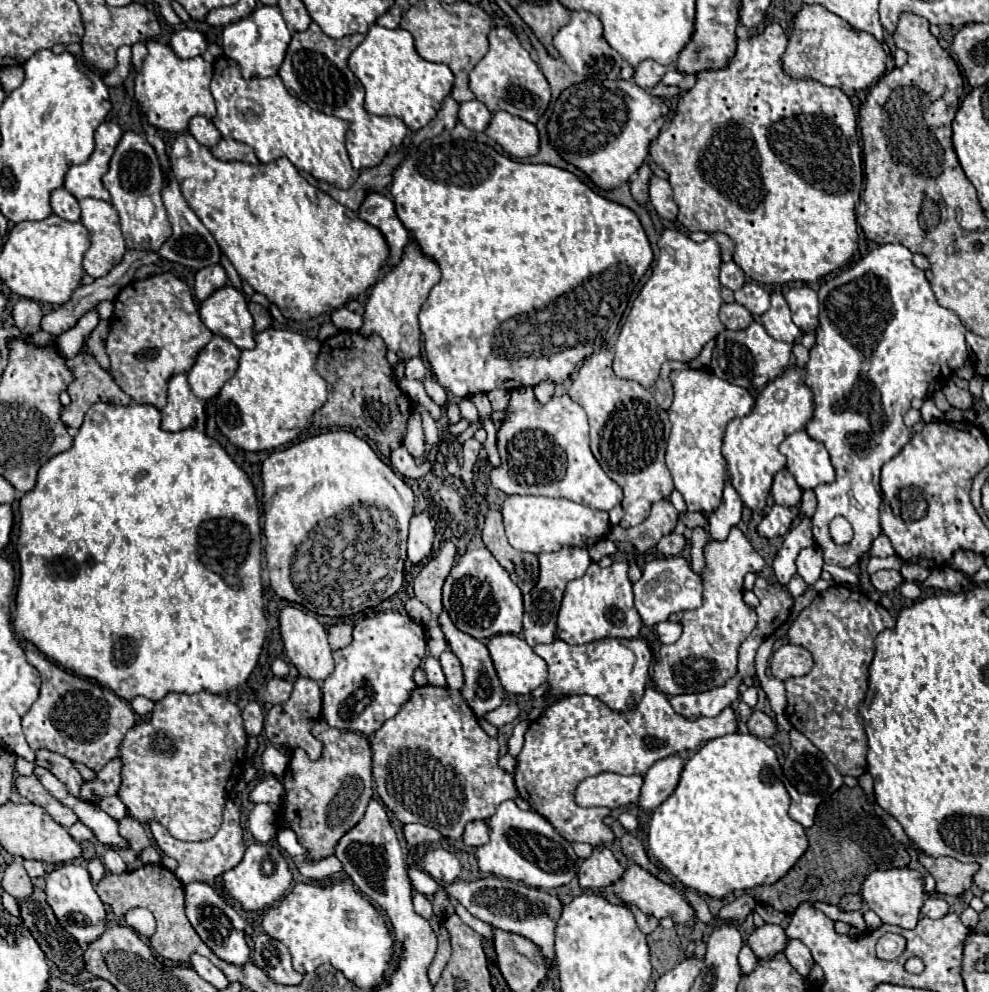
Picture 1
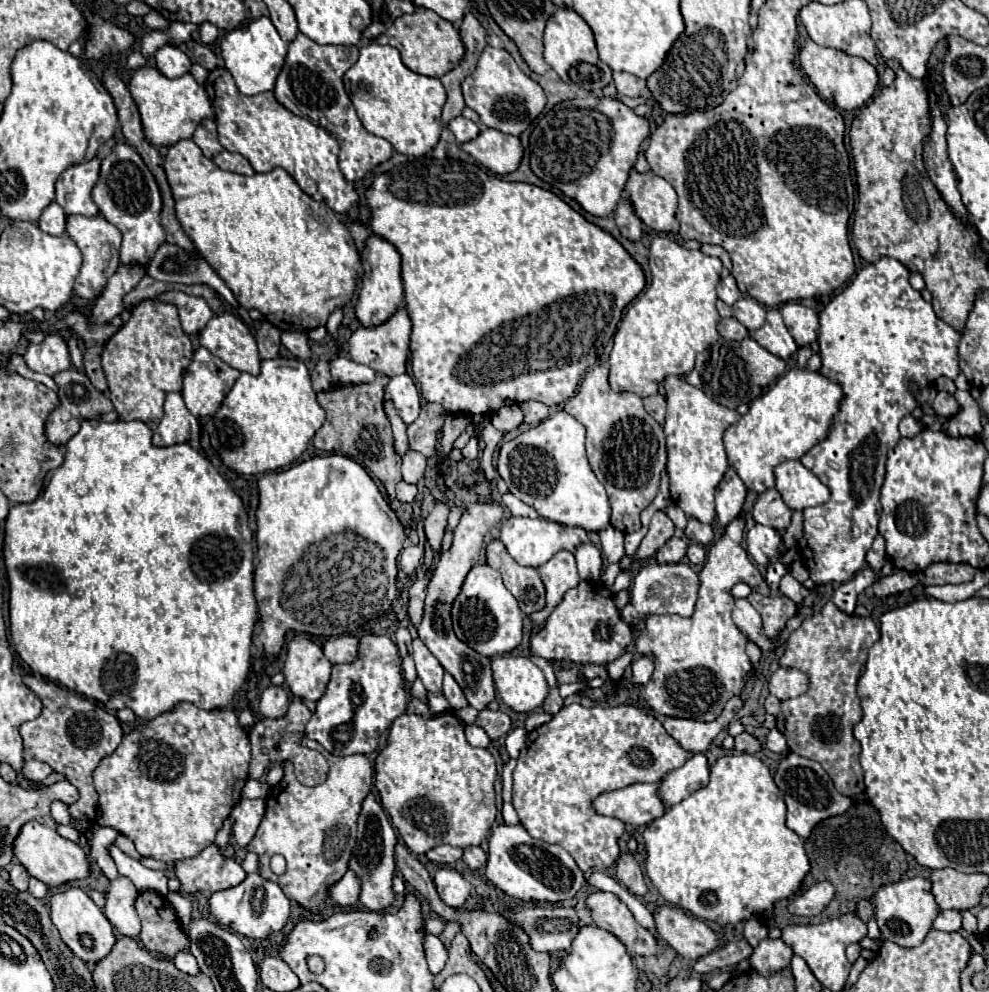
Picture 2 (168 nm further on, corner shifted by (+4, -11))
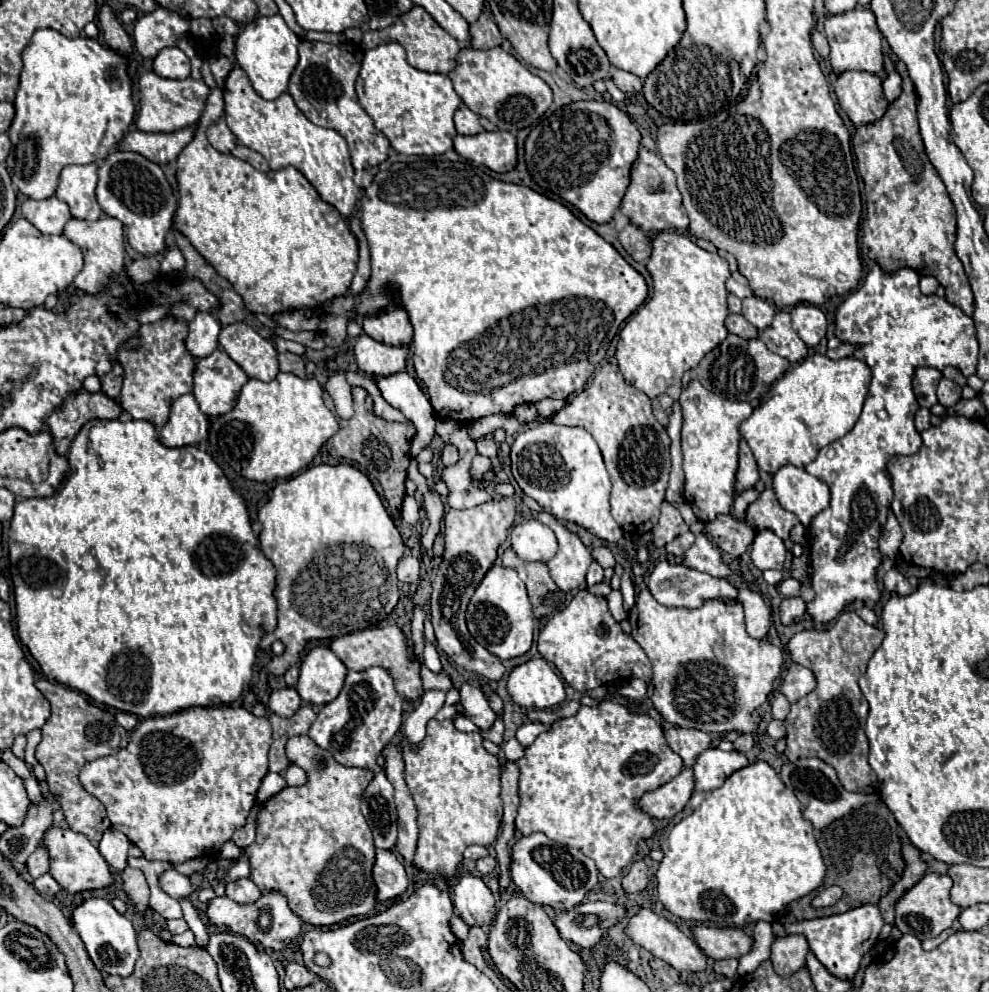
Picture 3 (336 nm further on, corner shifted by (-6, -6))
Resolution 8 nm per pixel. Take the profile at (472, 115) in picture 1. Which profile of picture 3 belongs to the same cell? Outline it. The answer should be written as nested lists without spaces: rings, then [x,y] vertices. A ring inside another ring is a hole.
[[[459,108],[453,116],[453,122],[455,122],[455,128],[457,128],[457,134],[479,134],[483,132],[481,124],[479,124],[479,116],[473,114],[469,108]]]

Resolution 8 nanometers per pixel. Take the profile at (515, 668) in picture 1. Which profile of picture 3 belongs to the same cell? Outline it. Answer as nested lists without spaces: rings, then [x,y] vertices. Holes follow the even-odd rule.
[[[543,658],[517,666],[507,680],[511,698],[527,710],[549,710],[565,700],[565,682]]]

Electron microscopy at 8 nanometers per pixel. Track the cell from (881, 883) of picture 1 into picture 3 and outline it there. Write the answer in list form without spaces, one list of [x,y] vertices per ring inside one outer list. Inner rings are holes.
[[[925,874],[919,884],[905,892],[905,896],[895,906],[895,924],[903,934],[913,934],[919,940],[929,940],[939,936],[943,930],[951,928],[957,920],[961,908],[955,906],[949,898],[953,880],[947,874]]]

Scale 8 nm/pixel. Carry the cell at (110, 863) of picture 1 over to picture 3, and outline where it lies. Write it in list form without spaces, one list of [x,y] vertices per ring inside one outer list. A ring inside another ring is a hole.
[[[107,830],[99,842],[99,852],[101,856],[109,862],[111,868],[115,870],[125,870],[127,866],[127,850],[129,850],[131,842],[127,840],[127,836],[119,830]]]

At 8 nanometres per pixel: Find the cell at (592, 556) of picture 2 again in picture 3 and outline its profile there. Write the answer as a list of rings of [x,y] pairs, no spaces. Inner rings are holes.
[[[593,562],[589,566],[589,572],[587,572],[587,586],[599,584],[599,582],[603,582],[603,568],[597,562]]]

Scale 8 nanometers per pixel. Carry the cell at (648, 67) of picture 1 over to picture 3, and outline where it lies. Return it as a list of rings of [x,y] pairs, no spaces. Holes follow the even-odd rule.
[[[613,68],[611,70],[611,78],[615,82],[615,86],[619,90],[623,90],[625,94],[629,96],[635,96],[635,94],[641,94],[641,88],[643,88],[643,80],[635,74],[629,74],[625,70],[619,70],[619,68]]]

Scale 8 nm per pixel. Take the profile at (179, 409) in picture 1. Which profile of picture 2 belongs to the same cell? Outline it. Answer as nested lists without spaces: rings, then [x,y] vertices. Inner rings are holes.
[[[169,393],[165,397],[165,415],[153,433],[153,445],[167,447],[187,443],[200,450],[200,434],[200,424],[185,407],[181,393]]]

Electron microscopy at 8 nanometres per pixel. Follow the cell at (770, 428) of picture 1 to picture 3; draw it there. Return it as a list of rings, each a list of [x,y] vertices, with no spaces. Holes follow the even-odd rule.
[[[825,354],[807,356],[799,366],[777,380],[761,404],[741,424],[741,436],[753,450],[759,470],[775,472],[781,466],[807,466],[817,452],[843,438],[857,422],[869,392],[871,370],[859,358],[831,360]]]

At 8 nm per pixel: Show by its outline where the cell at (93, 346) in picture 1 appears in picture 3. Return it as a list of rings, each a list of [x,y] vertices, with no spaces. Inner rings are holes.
[[[115,364],[113,372],[105,374],[103,380],[101,380],[103,394],[107,394],[109,398],[117,400],[117,398],[119,398],[119,392],[121,392],[121,382],[123,382],[123,368],[121,368],[119,364]]]

